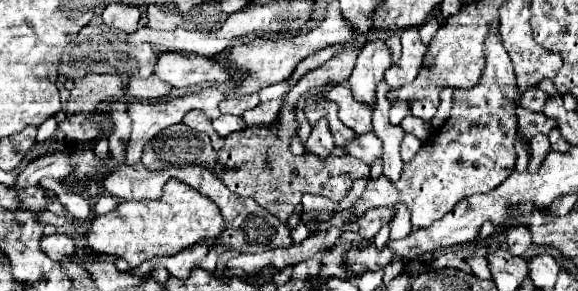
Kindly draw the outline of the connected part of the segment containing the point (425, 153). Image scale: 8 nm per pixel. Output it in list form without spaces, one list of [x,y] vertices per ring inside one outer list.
[[[491,32],[483,46],[487,64],[479,84],[471,90],[453,92],[449,120],[437,130],[431,144],[427,142],[415,158],[403,166],[397,182],[391,182],[385,176],[369,180],[365,192],[355,202],[355,214],[379,206],[395,208],[397,204],[407,204],[413,228],[427,228],[443,218],[459,200],[493,190],[513,172],[517,158],[513,148],[517,140],[517,124],[513,122],[513,110],[517,108],[513,64],[503,48],[499,32]]]

